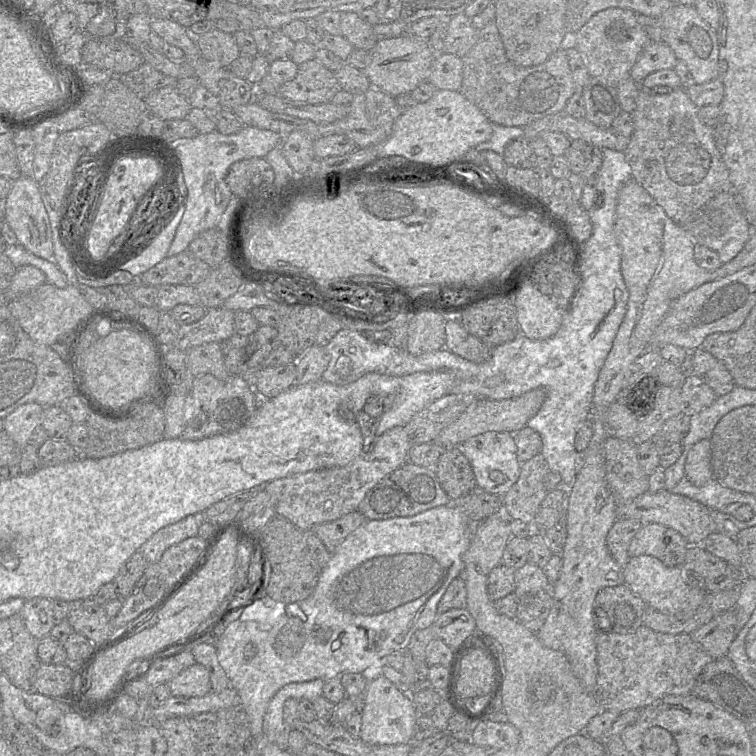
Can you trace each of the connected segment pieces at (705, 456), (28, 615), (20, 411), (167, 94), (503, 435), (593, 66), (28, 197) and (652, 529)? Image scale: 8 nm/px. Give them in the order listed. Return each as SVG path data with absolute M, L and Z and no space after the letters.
M710 439L695 443L685 462L685 477L695 486L701 487L713 479Z
M47 598L26 600L19 616L23 620L29 633L36 640L41 640L48 636L56 623L53 601Z
M37 403L19 406L4 421L3 430L23 449L30 441L34 429L42 423L44 407Z
M174 85L152 91L144 101L147 110L163 121L185 119L191 109L189 99L179 94Z
M488 431L476 435L459 445L460 451L469 460L478 488L504 496L520 476L521 464L517 460L515 433Z
M608 8L594 14L576 32L575 49L583 56L591 77L617 88L622 80L631 78L630 71L649 41L648 35L642 30L637 21L637 13L621 8Z
M20 175L12 181L10 192L4 200L4 218L14 232L18 244L37 257L54 261L52 231L41 186L32 176Z
M657 523L643 525L632 538L628 555L652 556L667 567L682 566L690 545L677 531Z

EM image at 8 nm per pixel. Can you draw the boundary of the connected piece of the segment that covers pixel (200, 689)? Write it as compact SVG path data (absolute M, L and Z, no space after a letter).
M199 663L187 667L167 684L175 697L202 697L212 691L210 673Z

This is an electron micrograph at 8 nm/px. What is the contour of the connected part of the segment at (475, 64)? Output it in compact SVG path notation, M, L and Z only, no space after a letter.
M495 20L479 30L476 44L461 59L463 63L463 77L459 91L477 106L491 123L511 127L524 127L535 120L564 111L568 99L575 92L575 82L563 50L556 50L544 63L537 66L515 66L506 56Z

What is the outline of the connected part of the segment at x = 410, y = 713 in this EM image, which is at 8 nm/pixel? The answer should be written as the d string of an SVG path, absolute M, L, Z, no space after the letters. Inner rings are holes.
M383 675L368 681L362 695L359 738L372 745L408 744L413 740L417 712L409 694L403 694Z

